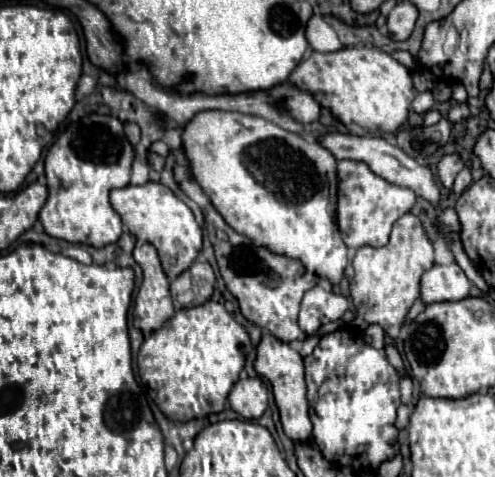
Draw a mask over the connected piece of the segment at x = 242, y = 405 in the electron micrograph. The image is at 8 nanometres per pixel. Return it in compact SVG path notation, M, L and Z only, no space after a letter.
M257 376L239 380L229 394L231 408L247 420L257 420L265 412L267 402L269 402L269 390Z

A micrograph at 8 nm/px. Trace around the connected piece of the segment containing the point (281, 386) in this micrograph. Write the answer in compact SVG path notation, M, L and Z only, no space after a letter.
M263 334L261 344L257 346L257 360L255 360L255 370L259 376L265 376L271 386L273 386L273 396L281 414L281 424L285 434L295 442L295 444L311 444L311 418L309 418L309 402L307 402L307 384L303 376L303 358L299 352L291 350L289 344L277 340L271 334Z

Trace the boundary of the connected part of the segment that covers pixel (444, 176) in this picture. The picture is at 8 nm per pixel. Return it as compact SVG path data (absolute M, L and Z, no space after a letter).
M449 154L449 156L443 156L441 162L437 164L437 176L439 176L439 182L445 186L445 188L453 188L453 180L457 176L457 172L463 170L463 162L457 154Z

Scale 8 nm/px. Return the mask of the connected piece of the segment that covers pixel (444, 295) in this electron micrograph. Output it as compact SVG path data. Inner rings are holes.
M457 264L429 268L421 278L421 298L425 304L445 302L445 300L463 300L469 296L471 282Z

